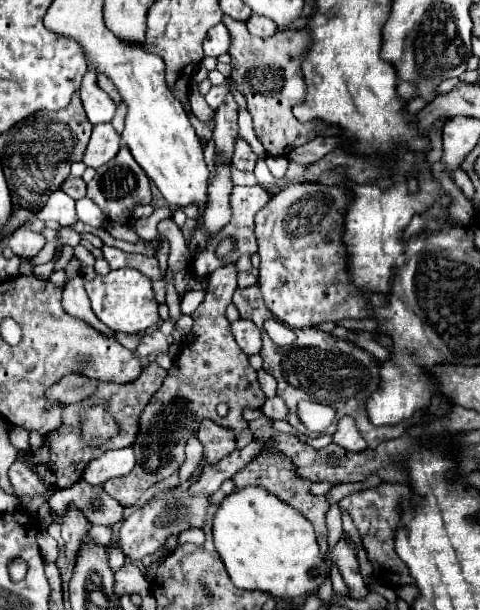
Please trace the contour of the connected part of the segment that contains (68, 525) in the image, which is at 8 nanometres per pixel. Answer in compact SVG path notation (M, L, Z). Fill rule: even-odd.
M69 509L69 513L65 513L65 517L63 517L63 531L61 531L61 535L63 535L63 541L65 541L67 559L71 563L75 563L81 539L83 539L83 535L87 531L89 531L89 521L81 513L81 509Z

